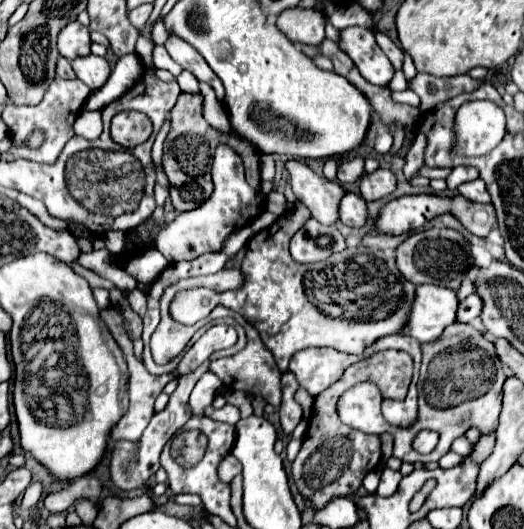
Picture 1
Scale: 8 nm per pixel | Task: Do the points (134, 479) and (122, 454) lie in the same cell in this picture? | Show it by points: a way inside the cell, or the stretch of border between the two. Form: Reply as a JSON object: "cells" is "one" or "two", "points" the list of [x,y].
{"cells":"one","points":[[127,467]]}

